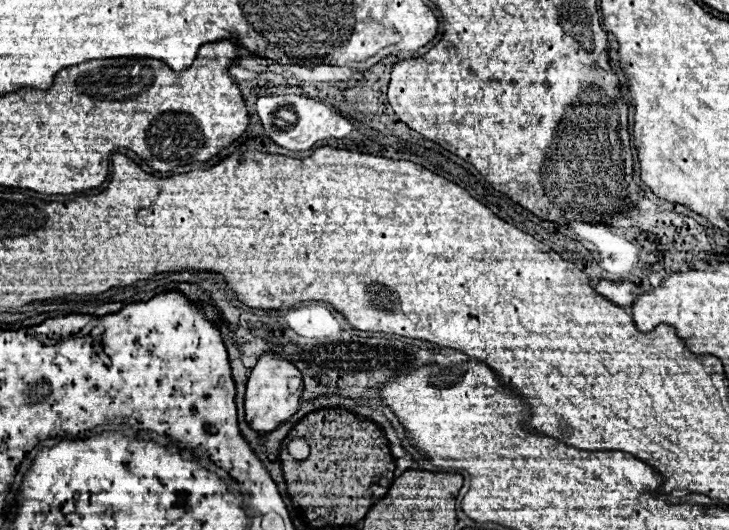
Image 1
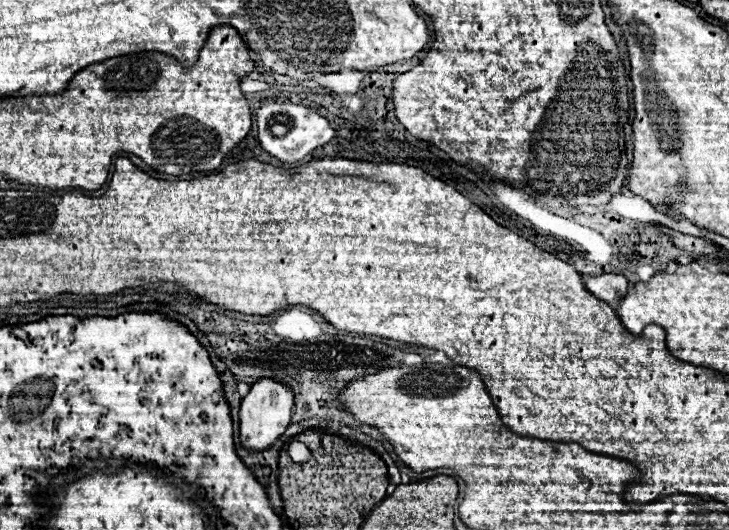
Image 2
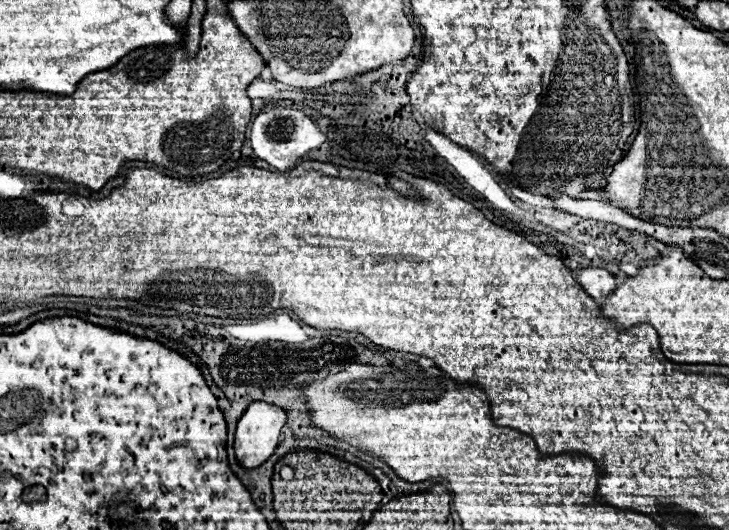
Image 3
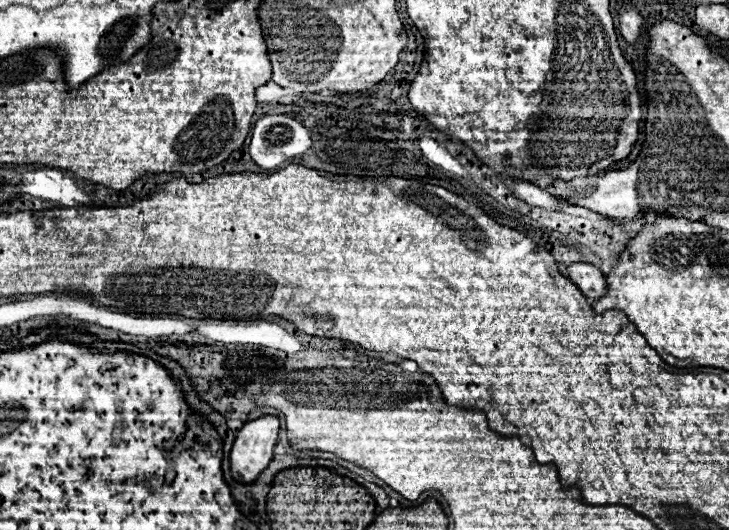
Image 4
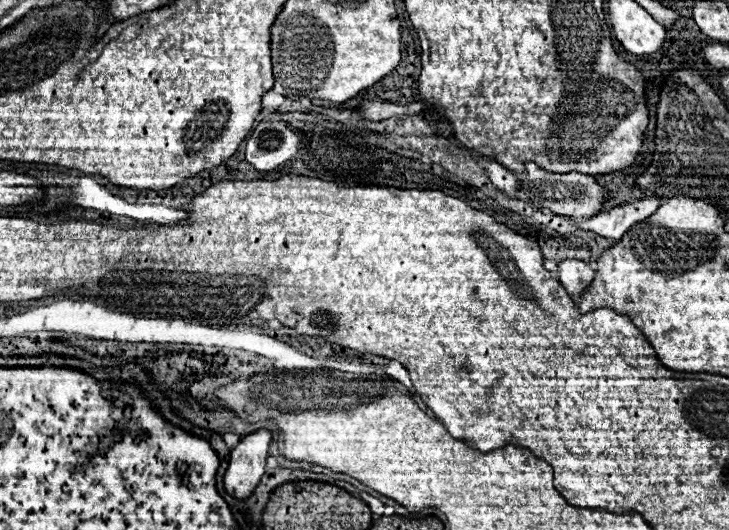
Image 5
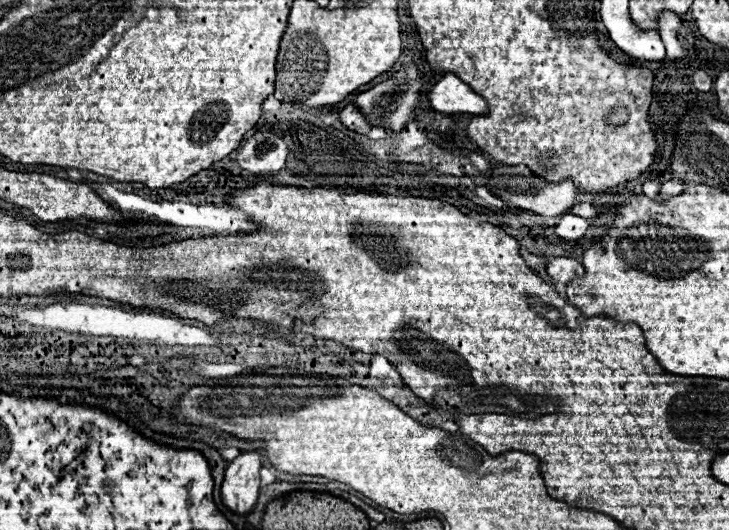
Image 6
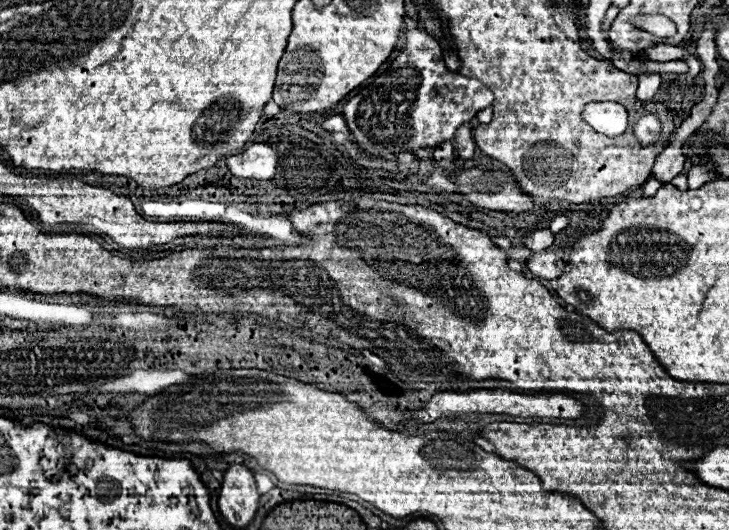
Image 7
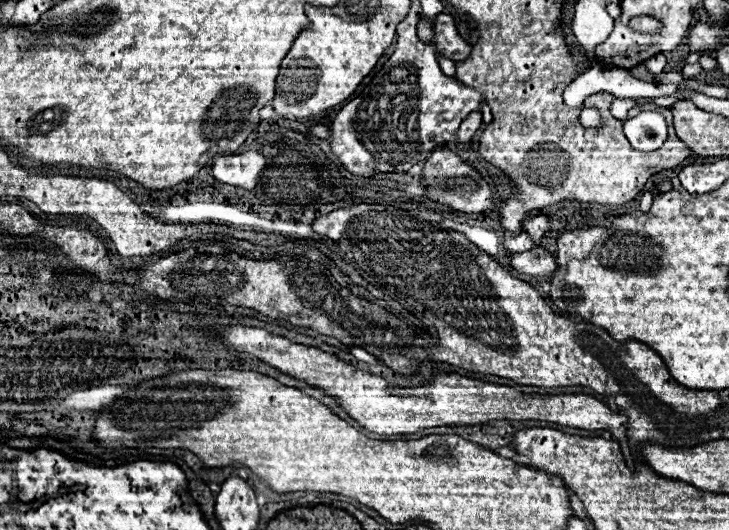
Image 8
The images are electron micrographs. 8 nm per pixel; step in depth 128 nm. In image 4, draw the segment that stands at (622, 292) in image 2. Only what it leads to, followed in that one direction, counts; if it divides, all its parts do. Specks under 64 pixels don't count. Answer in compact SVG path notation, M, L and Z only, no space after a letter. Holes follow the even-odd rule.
M576 262L568 266L568 278L582 290L582 294L594 302L606 294L606 276L592 264Z

